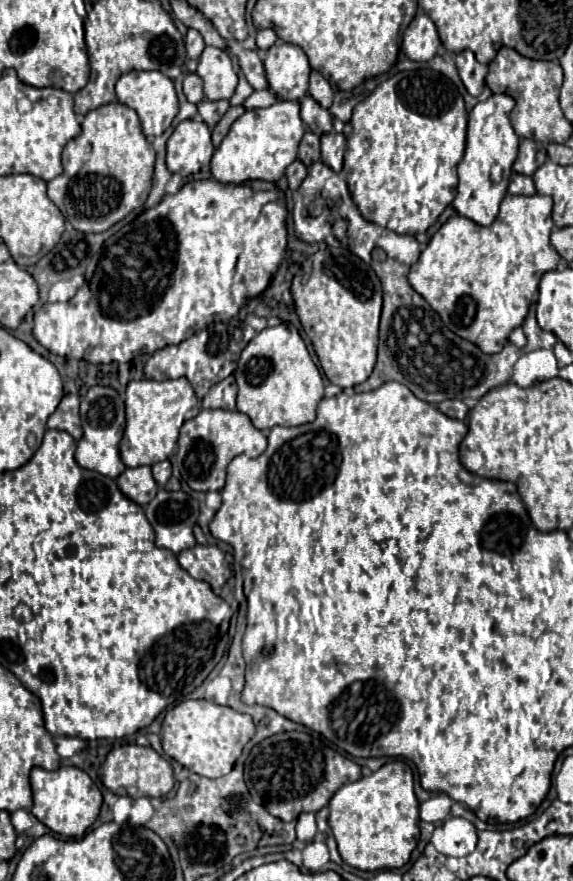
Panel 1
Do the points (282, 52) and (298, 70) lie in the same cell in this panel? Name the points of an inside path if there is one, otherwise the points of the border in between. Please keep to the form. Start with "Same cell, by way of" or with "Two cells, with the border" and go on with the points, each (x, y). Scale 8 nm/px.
Same cell, by way of (292, 52)

